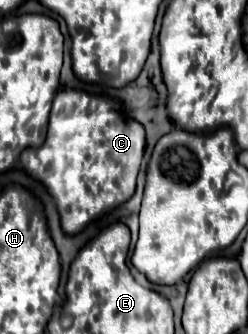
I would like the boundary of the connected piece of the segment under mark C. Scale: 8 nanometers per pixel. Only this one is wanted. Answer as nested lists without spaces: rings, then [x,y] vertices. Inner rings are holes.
[[[62,90],[58,94],[60,96],[54,98],[54,106],[50,112],[50,126],[48,126],[48,136],[44,144],[40,148],[26,148],[20,156],[20,162],[26,174],[42,182],[48,194],[54,198],[64,234],[74,236],[82,232],[84,226],[92,218],[96,218],[102,210],[106,208],[114,210],[134,194],[136,176],[142,164],[146,140],[144,140],[142,124],[130,118],[124,118],[112,100],[90,96],[82,90]]]

